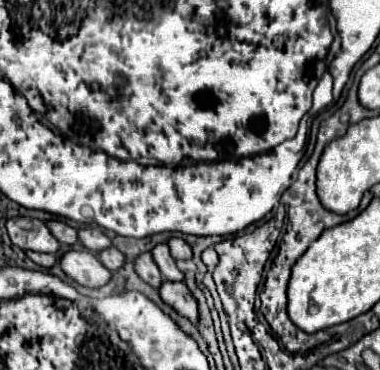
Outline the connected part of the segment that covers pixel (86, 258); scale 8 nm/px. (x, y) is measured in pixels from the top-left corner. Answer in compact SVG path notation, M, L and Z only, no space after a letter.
M68 250L60 256L58 264L72 280L88 288L102 286L110 280L110 270L106 270L88 250Z

